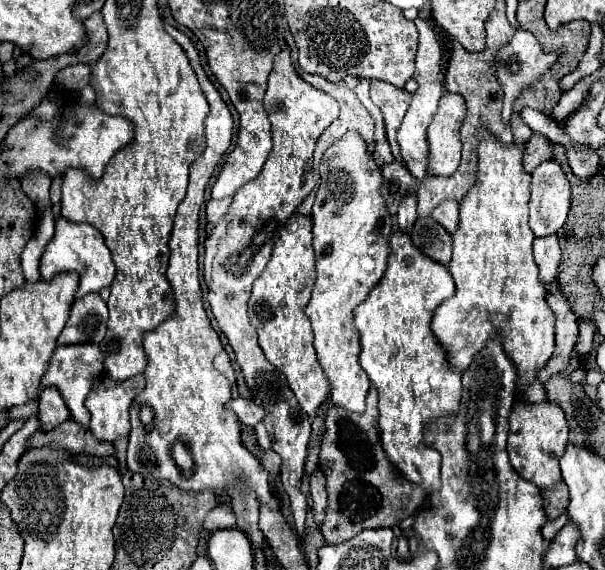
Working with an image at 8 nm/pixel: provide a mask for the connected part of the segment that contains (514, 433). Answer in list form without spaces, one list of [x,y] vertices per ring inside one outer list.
[[[549,400],[539,404],[517,402],[509,418],[509,440],[507,440],[507,452],[513,468],[535,486],[551,488],[561,480],[559,458],[565,452],[567,432],[569,430],[567,430],[565,414],[555,402]]]

